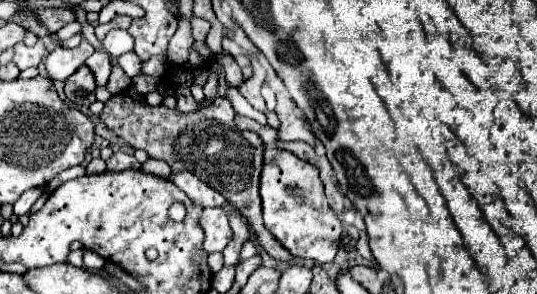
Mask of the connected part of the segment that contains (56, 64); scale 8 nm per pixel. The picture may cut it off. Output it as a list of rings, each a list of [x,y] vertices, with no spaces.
[[[82,38],[80,46],[76,48],[62,48],[56,46],[46,58],[44,58],[44,66],[48,70],[48,76],[52,80],[66,80],[68,76],[72,76],[80,66],[84,66],[86,58],[94,52],[94,46]]]

